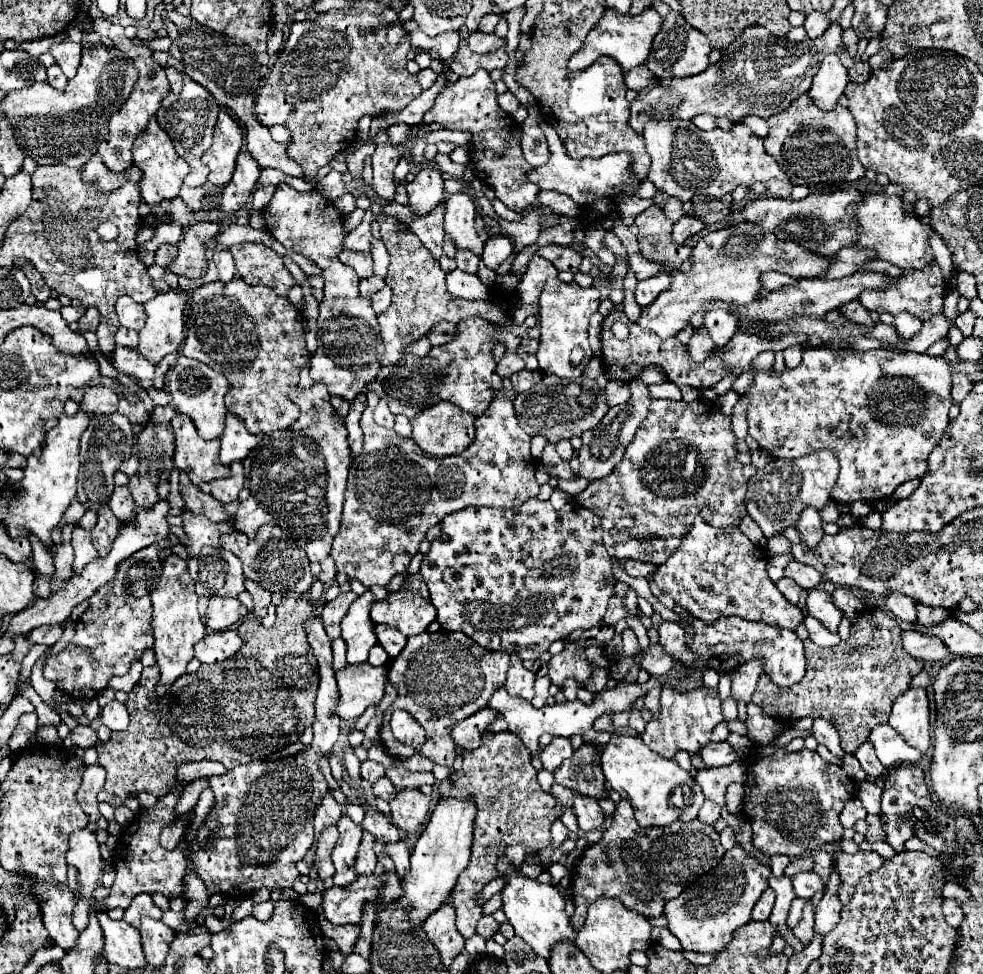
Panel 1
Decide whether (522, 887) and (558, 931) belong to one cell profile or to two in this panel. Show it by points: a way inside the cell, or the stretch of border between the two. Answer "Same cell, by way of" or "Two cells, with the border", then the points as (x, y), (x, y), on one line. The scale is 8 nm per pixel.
Same cell, by way of (557, 931)

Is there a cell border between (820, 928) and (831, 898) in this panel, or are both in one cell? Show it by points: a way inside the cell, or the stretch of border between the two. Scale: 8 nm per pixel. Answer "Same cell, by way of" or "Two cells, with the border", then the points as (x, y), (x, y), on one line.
Same cell, by way of (827, 913)

